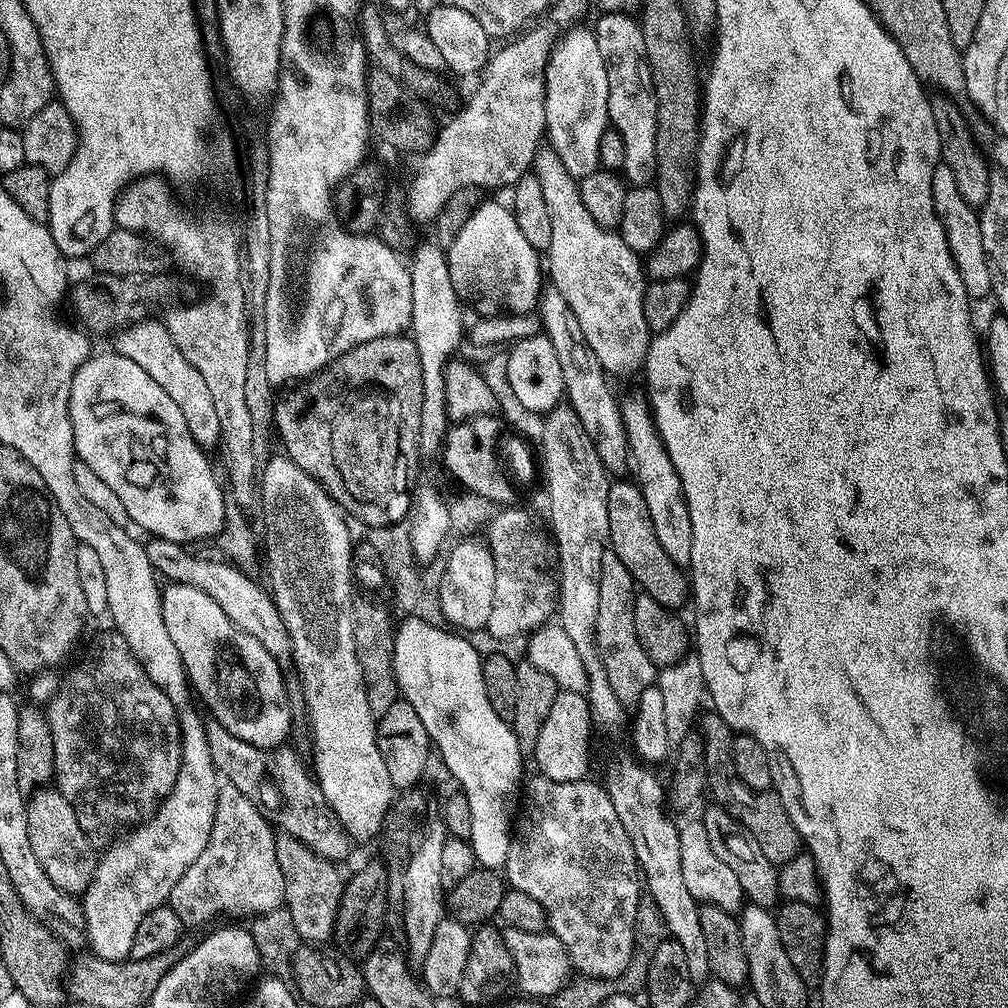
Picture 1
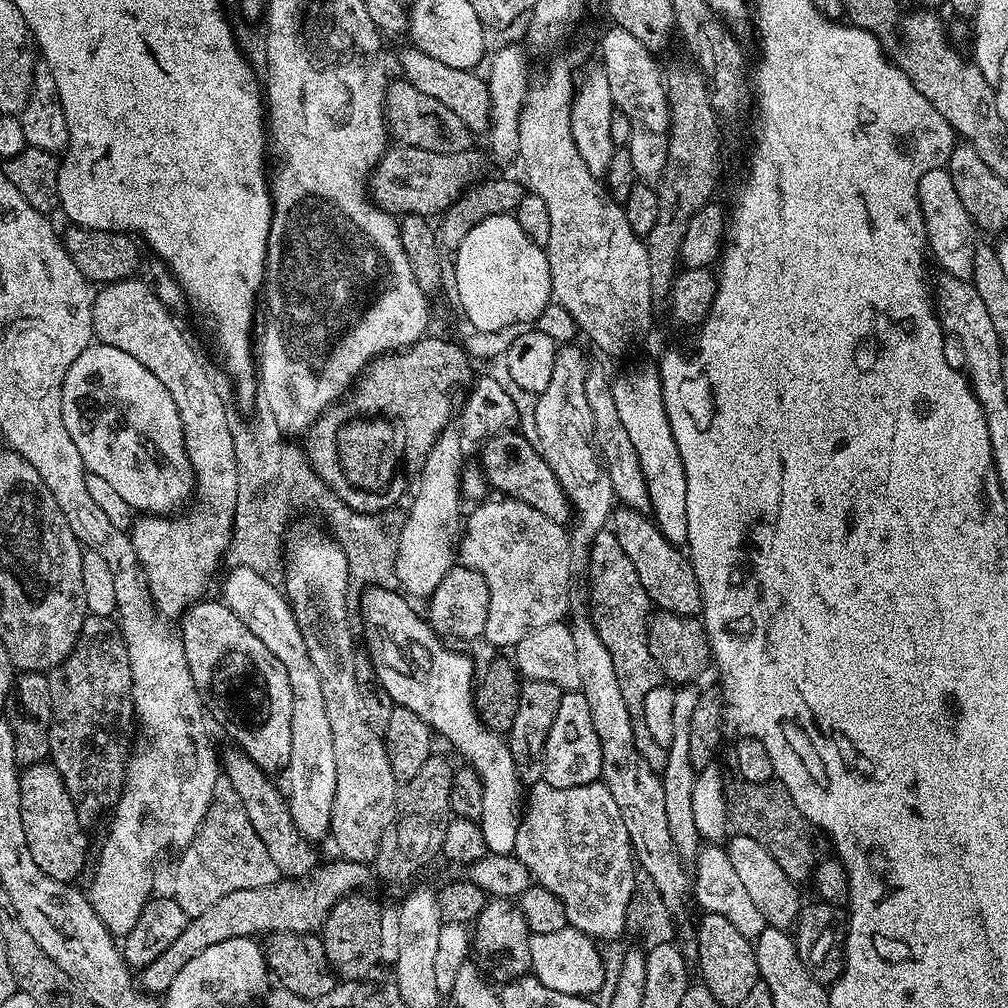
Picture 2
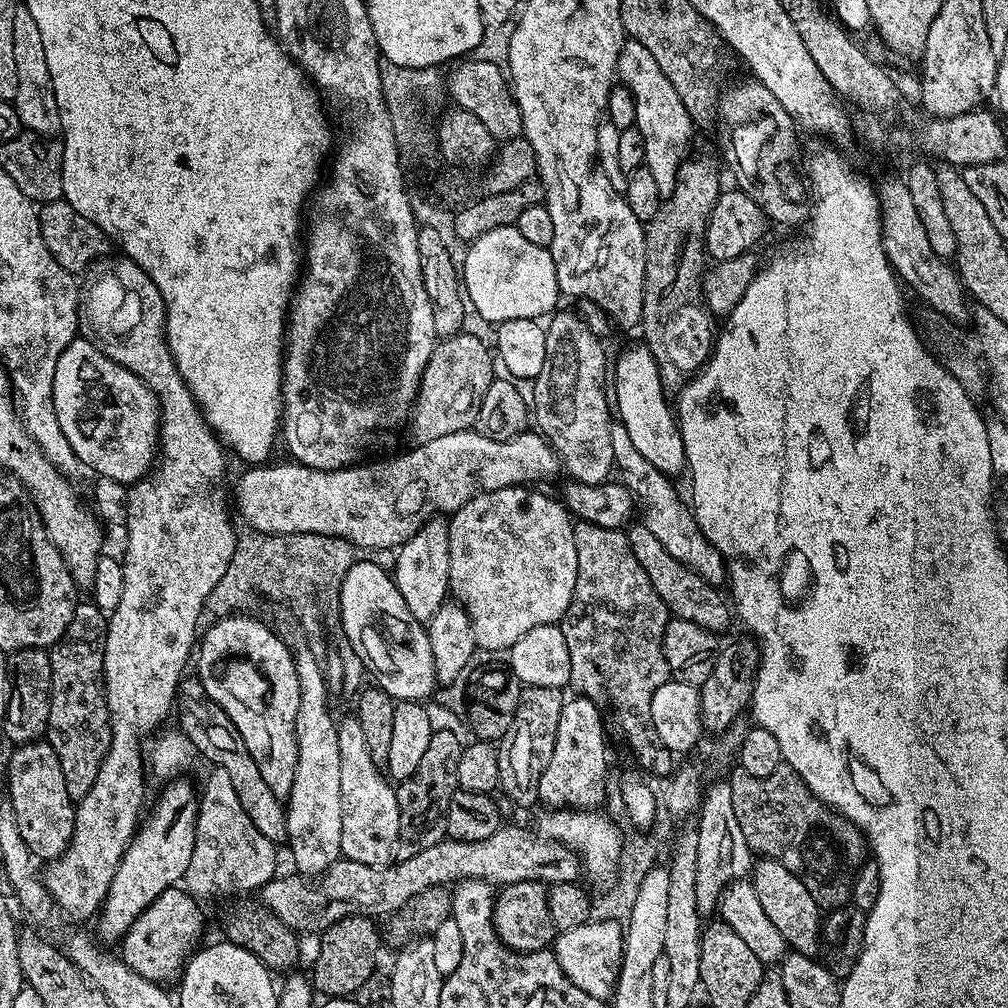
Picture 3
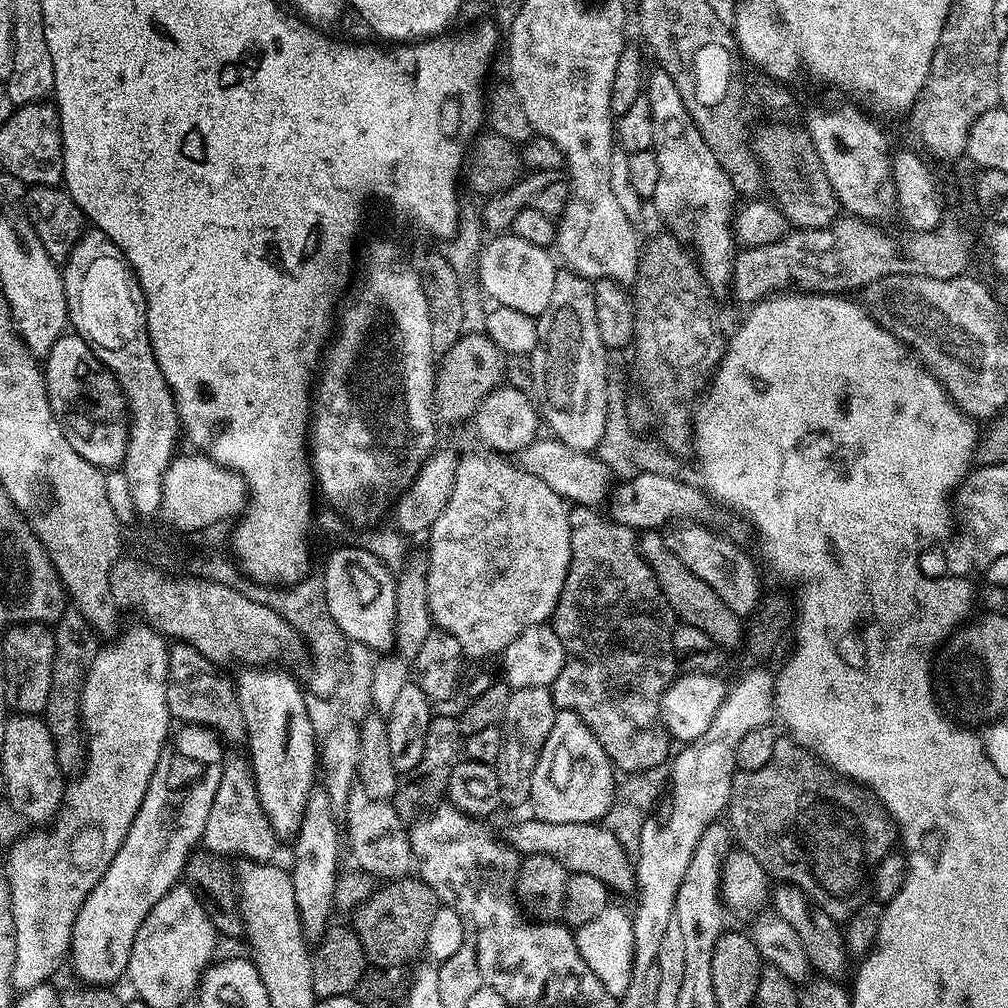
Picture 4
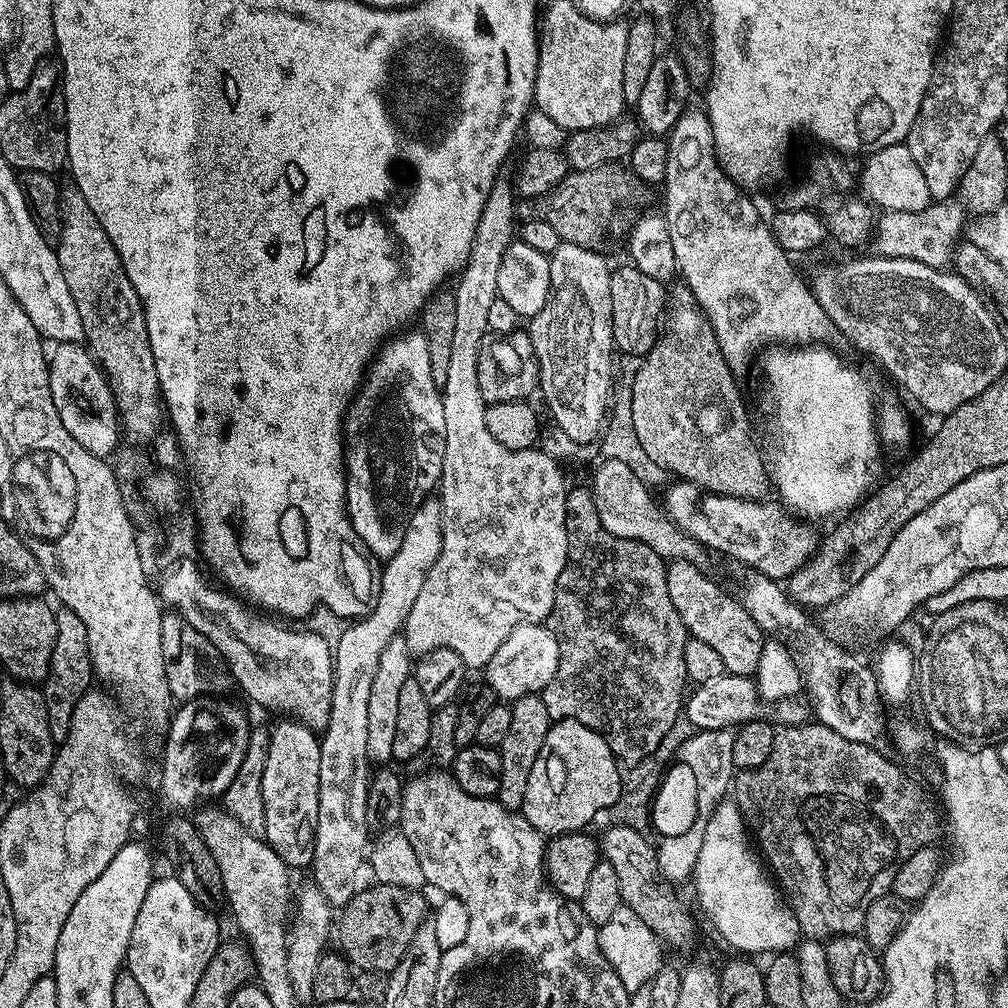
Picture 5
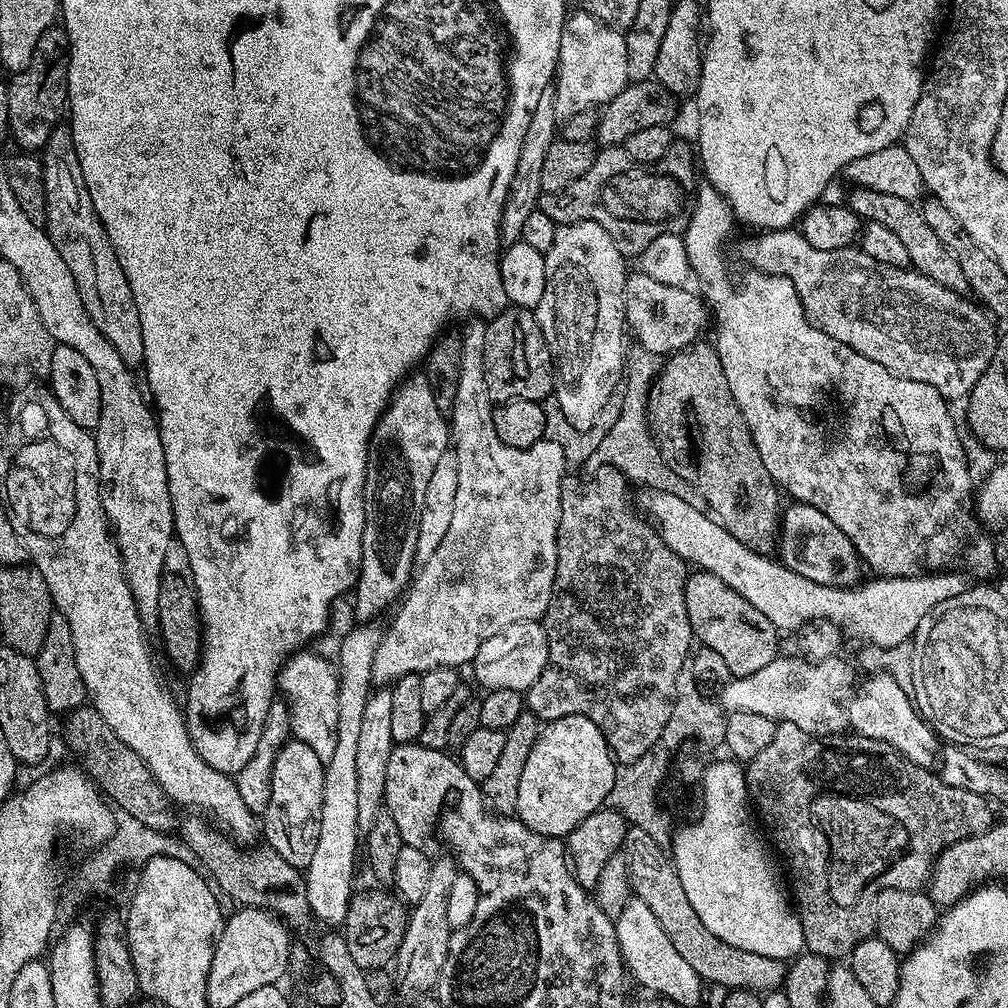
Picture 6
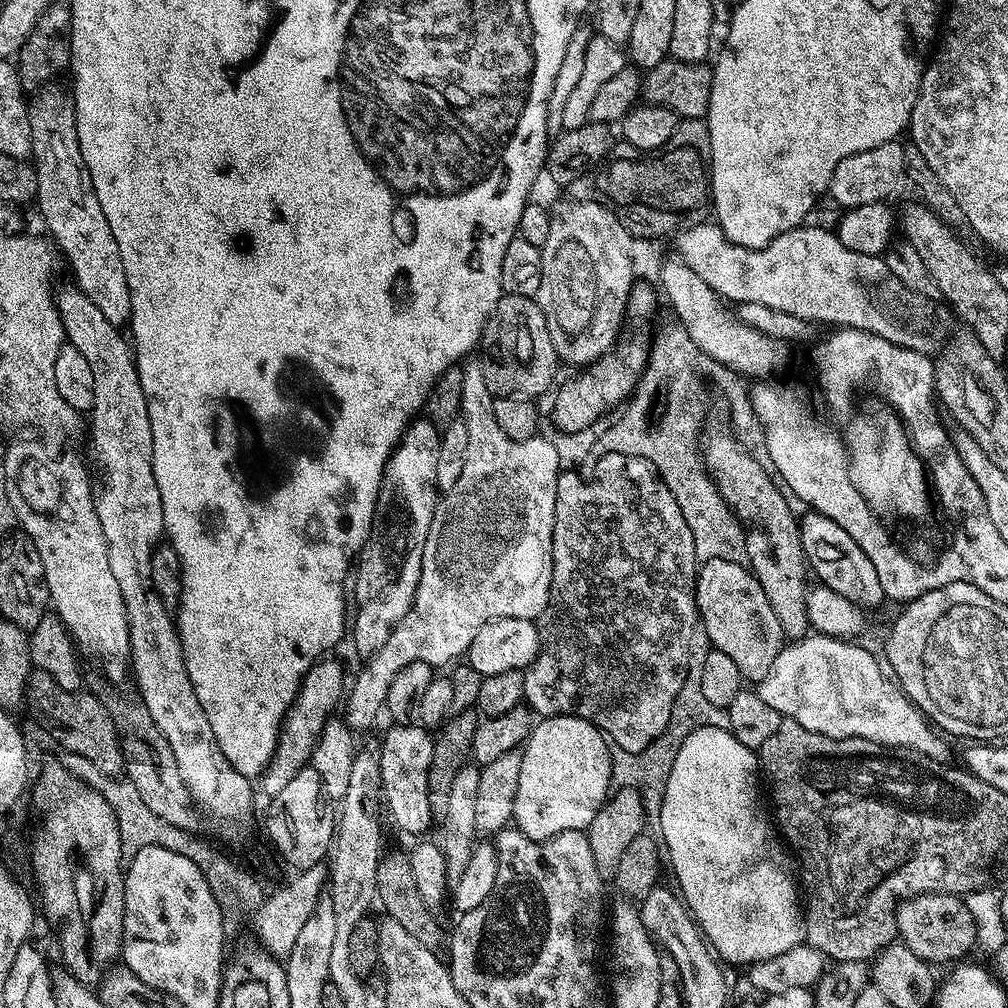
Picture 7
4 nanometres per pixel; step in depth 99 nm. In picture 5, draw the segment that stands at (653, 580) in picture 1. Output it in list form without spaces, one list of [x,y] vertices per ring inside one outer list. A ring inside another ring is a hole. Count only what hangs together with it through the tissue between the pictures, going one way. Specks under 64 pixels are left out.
[[[673,560],[666,567],[666,586],[670,589],[670,602],[678,610],[678,618],[686,626],[689,637],[706,642],[722,658],[722,666],[729,676],[752,676],[762,658],[766,633],[747,613],[741,601],[719,588],[708,576],[700,573],[697,565],[685,560]]]

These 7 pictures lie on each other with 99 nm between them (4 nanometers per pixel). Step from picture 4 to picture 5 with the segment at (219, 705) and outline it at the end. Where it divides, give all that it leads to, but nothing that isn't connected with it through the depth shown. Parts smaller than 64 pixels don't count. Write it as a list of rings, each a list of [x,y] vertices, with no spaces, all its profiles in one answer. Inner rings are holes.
[[[175,610],[165,611],[162,615],[162,658],[166,670],[166,686],[170,686],[170,694],[173,701],[183,702],[185,700],[198,700],[201,698],[212,698],[217,694],[224,694],[228,687],[233,687],[234,681],[229,673],[228,666],[218,654],[214,642],[206,638],[206,634],[198,634],[186,618],[182,618]]]

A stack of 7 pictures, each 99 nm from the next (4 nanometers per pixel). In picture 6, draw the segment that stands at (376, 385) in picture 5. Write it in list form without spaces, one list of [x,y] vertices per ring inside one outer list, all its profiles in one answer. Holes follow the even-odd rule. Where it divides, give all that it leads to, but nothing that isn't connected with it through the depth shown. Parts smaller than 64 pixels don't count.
[[[423,374],[409,375],[388,401],[368,444],[362,558],[360,575],[354,585],[356,616],[360,619],[357,621],[375,621],[372,619],[379,612],[386,611],[405,595],[414,576],[418,524],[426,486],[438,458],[449,448],[450,424],[438,402],[434,402],[430,382]]]

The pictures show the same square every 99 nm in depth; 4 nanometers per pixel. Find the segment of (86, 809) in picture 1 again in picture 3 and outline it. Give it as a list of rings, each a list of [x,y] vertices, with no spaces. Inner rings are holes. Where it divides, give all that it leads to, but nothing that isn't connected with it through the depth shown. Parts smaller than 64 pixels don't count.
[[[91,602],[77,603],[74,618],[66,626],[66,634],[50,649],[50,670],[52,671],[52,697],[50,698],[50,718],[46,739],[48,745],[58,754],[58,766],[62,766],[62,778],[66,778],[66,794],[73,802],[78,802],[90,794],[94,778],[104,761],[106,742],[112,738],[112,719],[108,716],[108,703],[104,697],[104,651],[106,650],[106,630],[108,616],[98,605]]]

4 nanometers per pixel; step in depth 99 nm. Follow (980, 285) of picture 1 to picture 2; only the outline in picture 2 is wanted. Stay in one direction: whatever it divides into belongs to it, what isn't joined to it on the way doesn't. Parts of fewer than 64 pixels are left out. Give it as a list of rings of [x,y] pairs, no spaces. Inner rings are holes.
[[[947,167],[935,168],[934,170],[926,170],[926,174],[922,174],[922,182],[918,182],[918,202],[922,210],[922,218],[924,219],[924,229],[928,235],[927,251],[941,264],[943,271],[949,276],[958,278],[959,280],[971,281],[972,271],[974,270],[974,256],[978,245],[978,229],[970,218],[970,214],[966,214],[966,206],[962,206],[961,200],[958,198],[957,192],[954,191],[954,181],[950,178]]]

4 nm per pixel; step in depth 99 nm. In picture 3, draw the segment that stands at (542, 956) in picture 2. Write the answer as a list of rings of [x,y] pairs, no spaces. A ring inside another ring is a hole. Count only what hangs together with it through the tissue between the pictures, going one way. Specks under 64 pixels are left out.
[[[598,921],[574,926],[555,937],[554,951],[558,966],[564,971],[566,978],[570,978],[570,982],[578,986],[578,990],[586,990],[586,994],[599,1000],[611,1001],[624,953],[624,929],[620,924]]]

